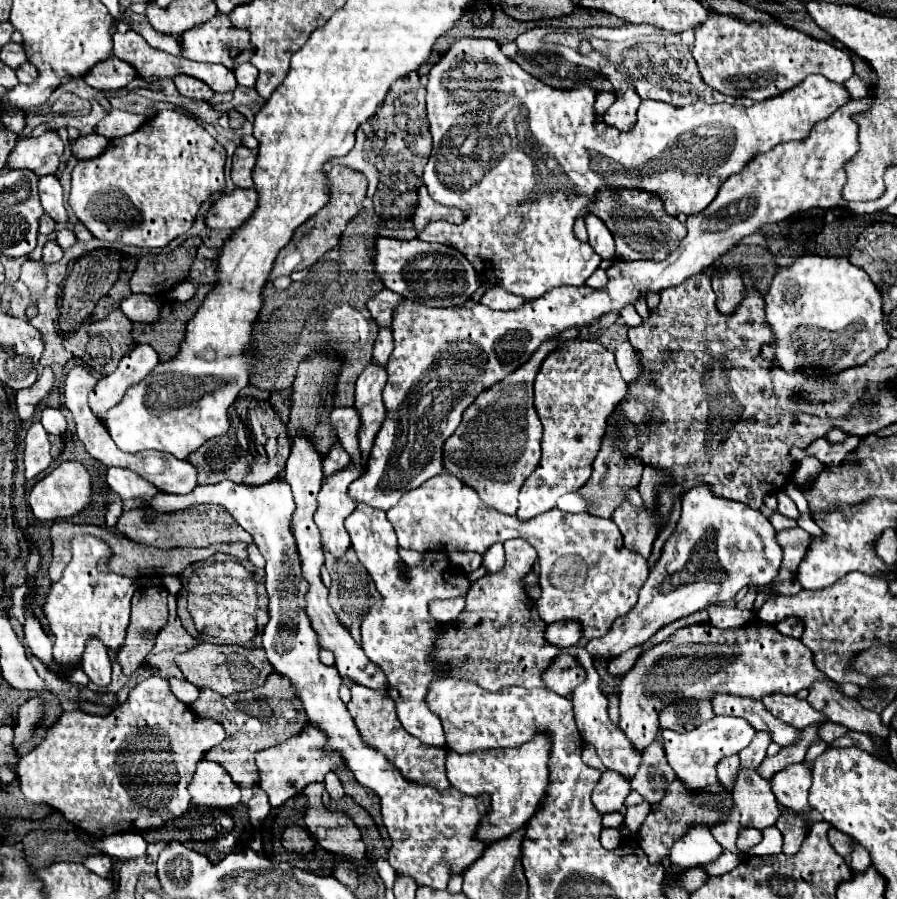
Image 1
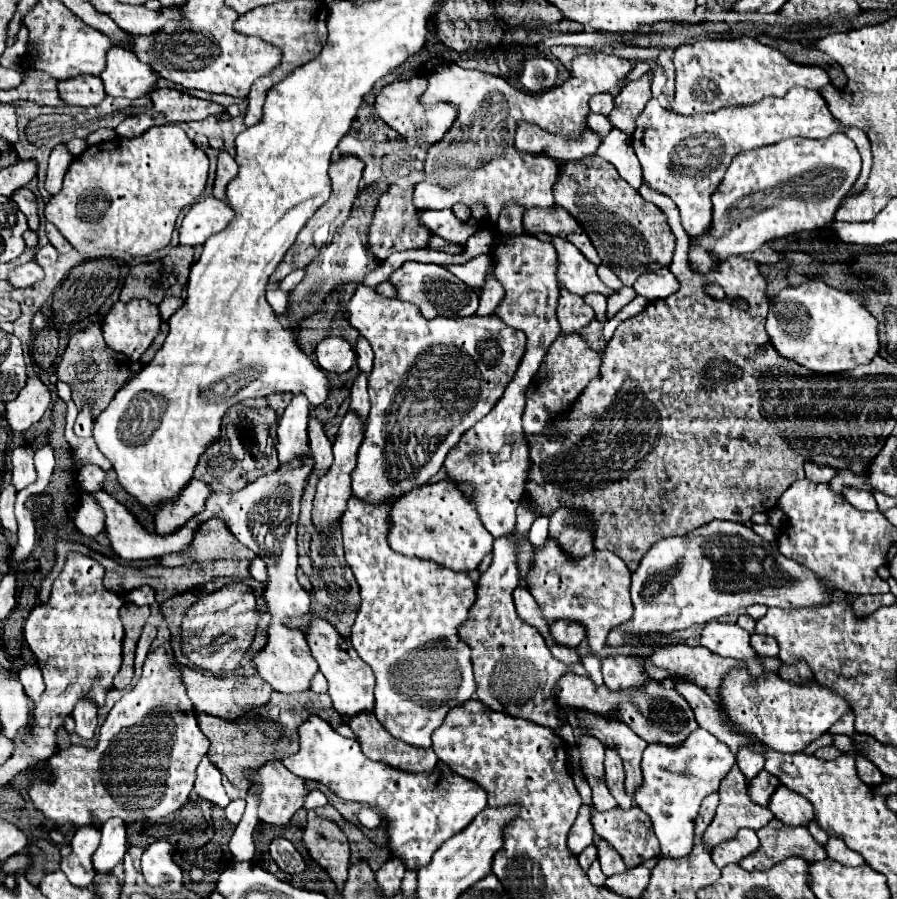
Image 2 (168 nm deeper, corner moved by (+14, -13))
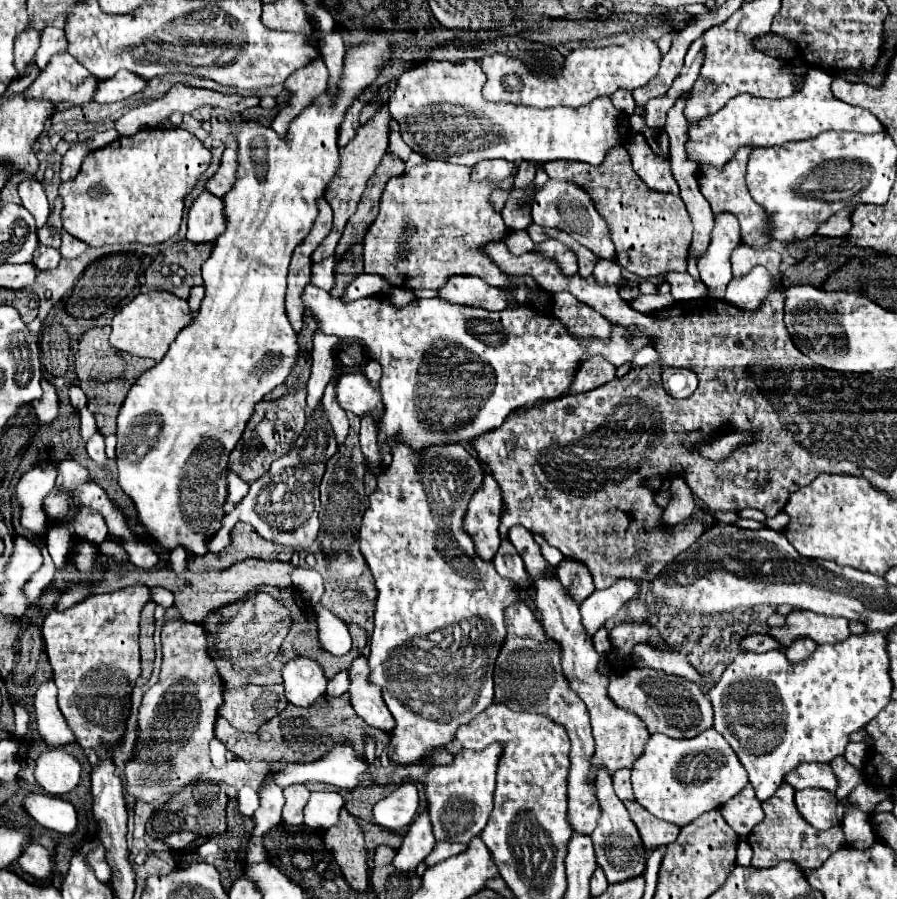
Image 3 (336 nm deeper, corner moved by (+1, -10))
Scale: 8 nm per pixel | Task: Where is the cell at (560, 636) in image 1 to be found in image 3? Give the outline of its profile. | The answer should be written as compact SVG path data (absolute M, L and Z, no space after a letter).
M619 579L611 587L591 593L591 597L587 597L581 605L581 623L587 635L593 637L605 625L605 621L625 605L627 599L635 597L635 593L637 585L631 579Z

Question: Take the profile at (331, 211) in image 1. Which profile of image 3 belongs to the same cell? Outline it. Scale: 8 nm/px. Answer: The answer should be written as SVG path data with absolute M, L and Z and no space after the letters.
M379 111L373 119L369 119L365 125L361 125L357 129L357 135L353 137L351 143L341 147L341 151L339 151L339 155L341 155L341 169L339 169L339 173L335 175L335 181L331 181L331 185L327 187L327 193L325 193L325 199L327 199L327 203L331 205L331 209L335 213L335 221L333 221L333 229L331 229L329 237L313 251L313 255L311 255L313 263L319 263L319 261L323 261L323 259L327 259L327 257L331 257L335 253L335 247L337 247L341 235L343 235L343 229L345 229L349 217L355 213L369 177L375 173L381 157L387 153L389 117L391 117L389 111Z

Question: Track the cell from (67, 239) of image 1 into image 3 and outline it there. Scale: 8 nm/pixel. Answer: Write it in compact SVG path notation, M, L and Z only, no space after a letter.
M39 245L37 251L35 251L35 257L33 257L33 263L37 265L39 271L47 271L47 269L55 269L61 261L61 253L59 249L53 249L53 247L43 247Z

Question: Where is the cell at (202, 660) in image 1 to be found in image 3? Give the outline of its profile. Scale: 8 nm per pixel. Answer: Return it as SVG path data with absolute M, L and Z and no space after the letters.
M283 685L271 687L241 687L223 691L223 705L219 715L225 717L237 731L255 733L265 721L287 707Z

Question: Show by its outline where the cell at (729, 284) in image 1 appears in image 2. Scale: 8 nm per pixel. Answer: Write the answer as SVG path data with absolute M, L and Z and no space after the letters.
M690 244L688 264L696 268L696 272L700 272L700 274L710 272L710 270L716 268L716 262L712 260L712 256L710 256L702 246L696 246L696 244Z

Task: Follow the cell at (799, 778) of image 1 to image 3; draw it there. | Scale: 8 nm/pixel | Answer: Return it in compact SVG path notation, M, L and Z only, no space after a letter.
M801 789L795 793L795 803L801 817L815 829L829 829L843 821L843 803L825 789Z

